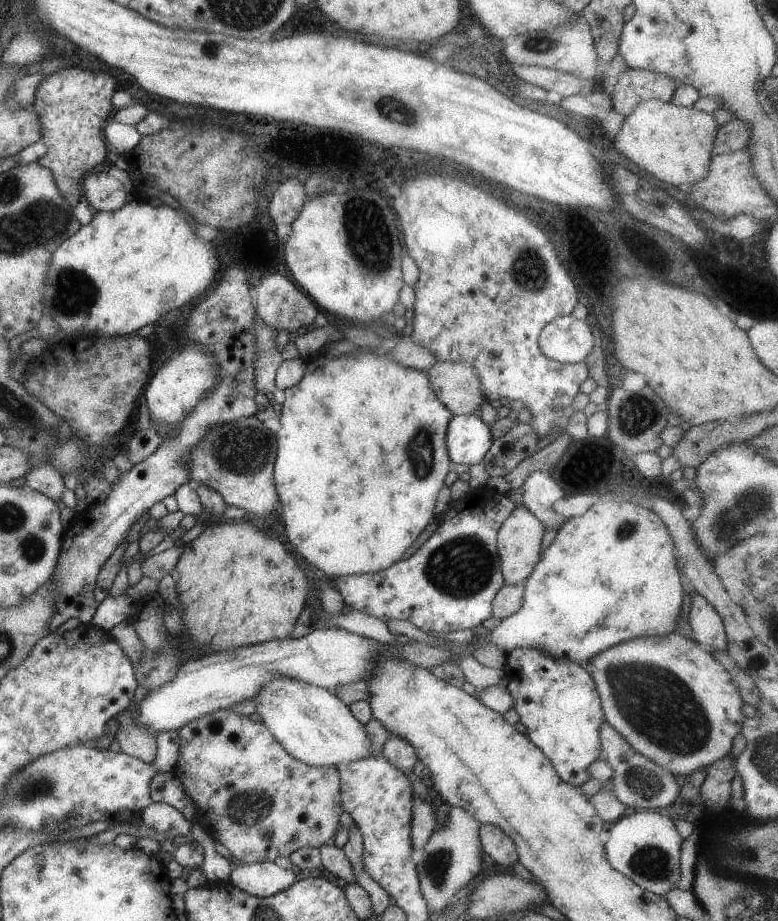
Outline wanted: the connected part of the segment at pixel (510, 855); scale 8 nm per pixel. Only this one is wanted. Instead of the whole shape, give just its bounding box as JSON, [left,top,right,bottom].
[479,823,519,868]

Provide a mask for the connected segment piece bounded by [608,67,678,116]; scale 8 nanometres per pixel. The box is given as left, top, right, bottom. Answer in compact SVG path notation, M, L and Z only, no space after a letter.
M629 67L619 75L608 102L620 114L628 116L644 100L670 103L677 85L672 77Z

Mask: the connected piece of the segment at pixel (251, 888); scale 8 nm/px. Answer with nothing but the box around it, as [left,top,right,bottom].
[230,862,297,897]

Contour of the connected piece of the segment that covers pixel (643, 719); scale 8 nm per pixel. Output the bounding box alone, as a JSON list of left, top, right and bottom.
[584,632,745,778]

